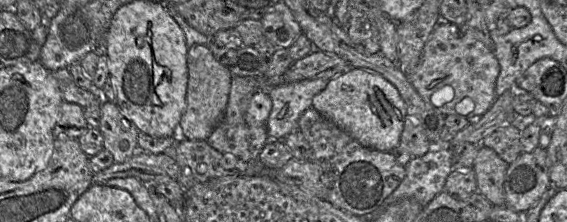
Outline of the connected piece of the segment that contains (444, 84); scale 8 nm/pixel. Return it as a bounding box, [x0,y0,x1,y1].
[408,16,499,122]

